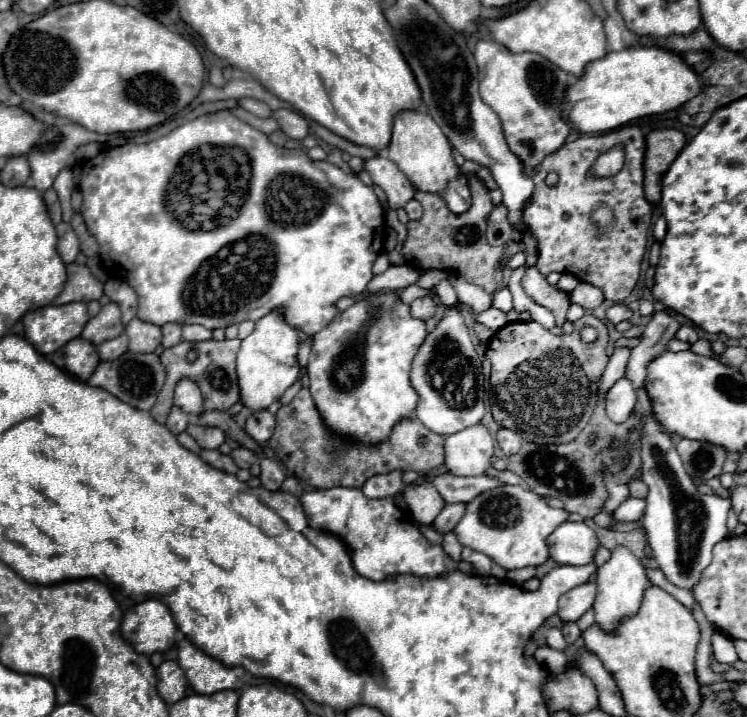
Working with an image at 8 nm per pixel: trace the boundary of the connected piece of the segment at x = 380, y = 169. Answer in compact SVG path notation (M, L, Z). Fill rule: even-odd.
M377 155L365 161L365 171L371 175L373 183L379 185L385 195L387 195L387 203L391 209L399 209L403 207L409 199L413 199L413 185L411 181L405 177L405 173L401 173L401 169L389 161L385 155Z

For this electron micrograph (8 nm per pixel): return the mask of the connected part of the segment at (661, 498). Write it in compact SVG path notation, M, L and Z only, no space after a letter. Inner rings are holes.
M645 389L637 391L637 399L637 409L645 423L641 445L641 469L643 481L649 485L649 495L645 497L647 509L641 523L647 531L647 543L655 553L659 569L673 585L691 591L701 577L701 571L711 563L713 545L729 537L727 513L731 509L731 501L717 495L703 495L697 491L697 485L683 469L681 457L675 451L671 437L663 433L661 427L655 423Z

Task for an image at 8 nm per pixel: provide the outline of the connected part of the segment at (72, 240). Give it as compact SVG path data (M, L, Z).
M59 223L57 225L57 237L59 237L57 251L59 251L61 259L65 263L73 263L77 253L79 253L79 239L77 239L73 227L69 223Z

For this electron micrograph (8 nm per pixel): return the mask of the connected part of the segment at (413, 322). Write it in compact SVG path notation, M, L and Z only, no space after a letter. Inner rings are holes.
M367 291L365 299L339 312L323 331L312 336L312 349L307 366L309 389L325 423L333 431L353 437L355 441L361 443L385 441L393 425L403 417L411 417L415 411L419 397L409 383L409 371L411 371L411 359L415 357L419 345L426 336L425 322L411 316L409 305L402 303L399 293L395 291L381 291L381 293ZM359 319L365 319L361 327L349 329L349 325L359 325Z

